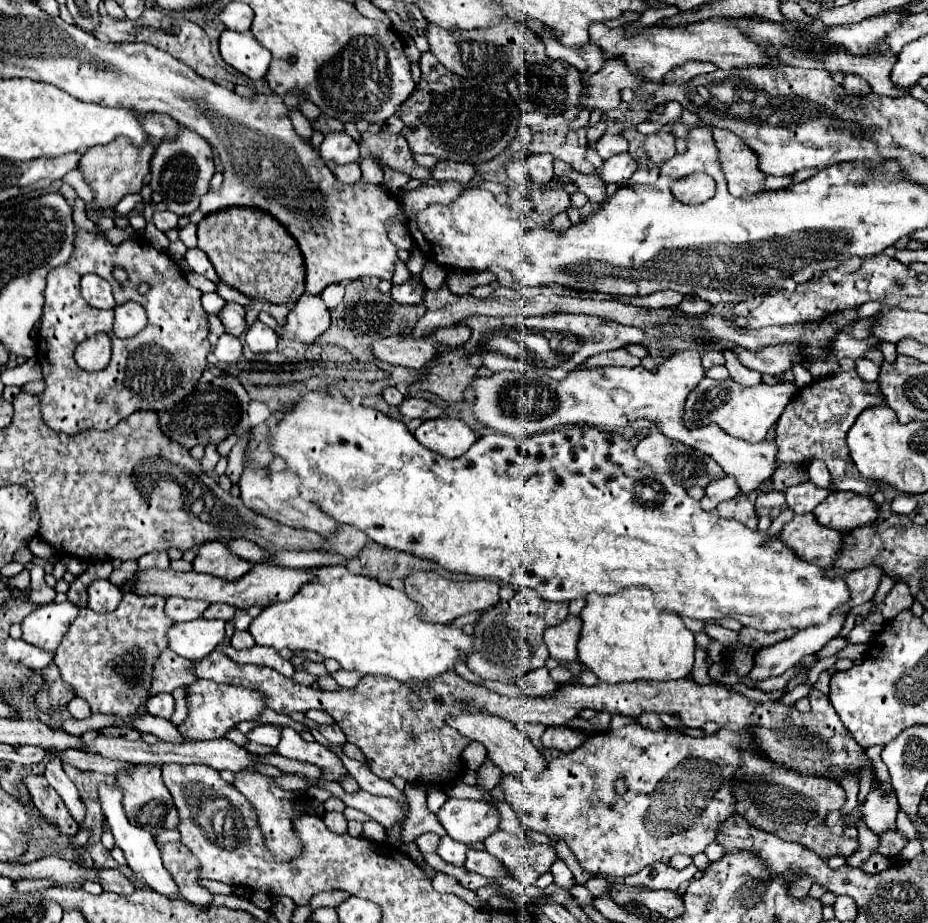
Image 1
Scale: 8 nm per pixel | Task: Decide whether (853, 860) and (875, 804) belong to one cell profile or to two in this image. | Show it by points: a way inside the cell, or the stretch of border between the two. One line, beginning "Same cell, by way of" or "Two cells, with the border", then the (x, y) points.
Two cells, with the border (855, 825), (859, 820), (863, 820), (867, 824), (867, 826), (876, 835), (878, 835)

